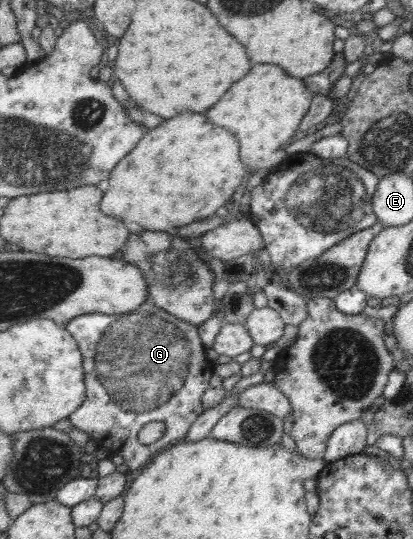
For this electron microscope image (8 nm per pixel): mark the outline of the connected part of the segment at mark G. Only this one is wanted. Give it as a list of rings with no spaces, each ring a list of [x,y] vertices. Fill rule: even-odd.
[[[145,302],[141,306],[137,306],[135,310],[131,310],[129,313],[124,314],[82,314],[78,317],[72,318],[69,322],[66,322],[64,327],[69,331],[69,334],[77,340],[77,344],[81,346],[81,354],[83,354],[83,371],[85,371],[85,386],[87,386],[87,400],[83,406],[79,406],[79,410],[75,410],[67,420],[71,422],[72,426],[77,430],[83,430],[89,437],[95,441],[98,449],[106,450],[109,456],[121,456],[129,467],[129,471],[134,471],[143,468],[153,460],[153,454],[156,456],[162,453],[165,449],[171,446],[177,445],[177,436],[179,439],[185,439],[188,434],[191,423],[204,411],[201,404],[201,398],[203,393],[210,387],[209,380],[213,372],[214,361],[207,359],[205,355],[206,347],[203,345],[201,338],[199,337],[198,325],[185,322],[176,315],[168,313],[166,310],[155,306],[151,302]],[[148,422],[164,422],[166,429],[162,438],[159,438],[157,442],[145,446],[138,440],[139,430],[145,426]]]

